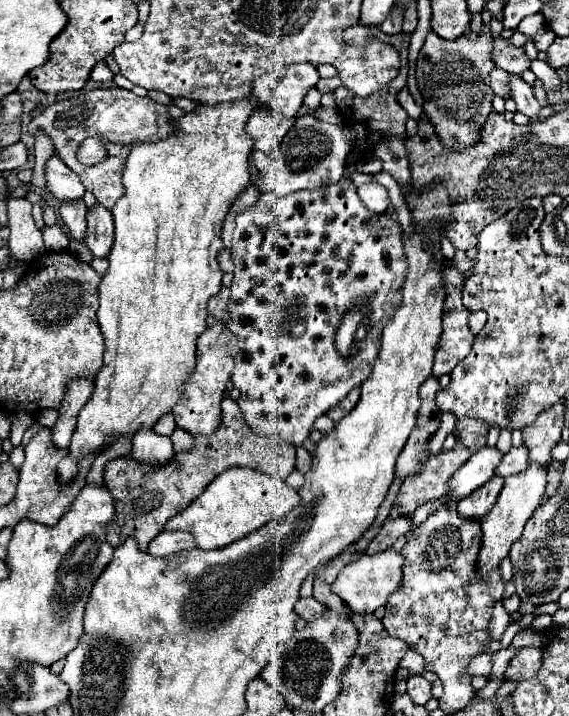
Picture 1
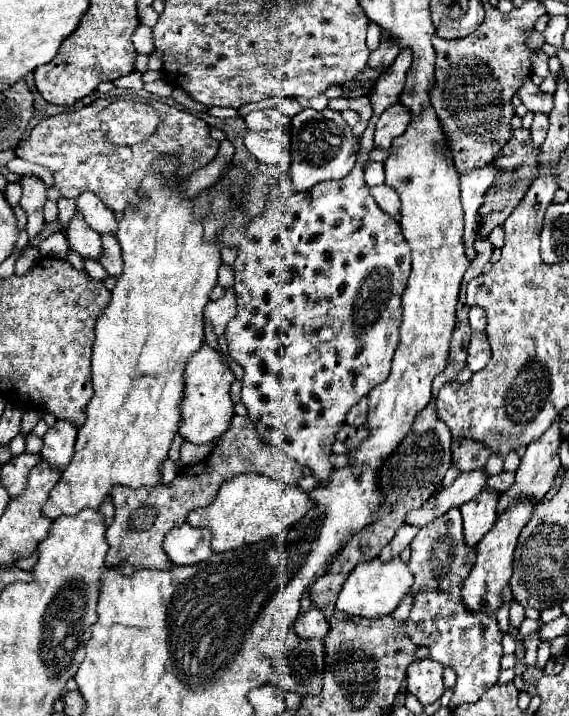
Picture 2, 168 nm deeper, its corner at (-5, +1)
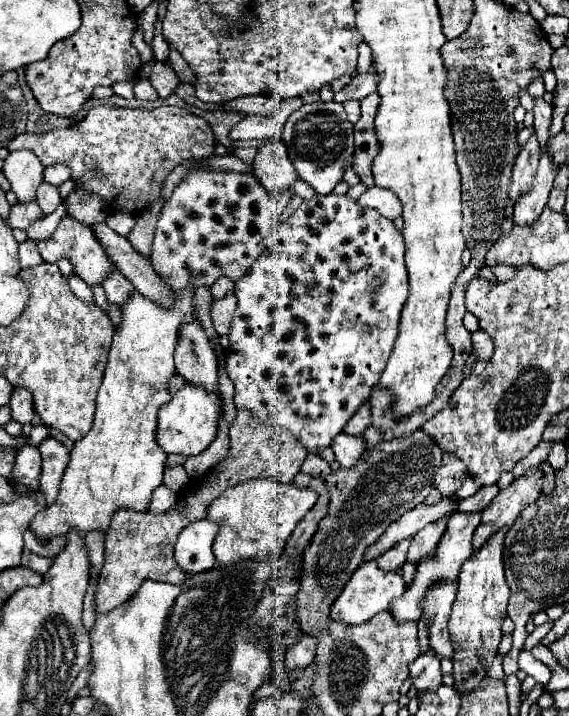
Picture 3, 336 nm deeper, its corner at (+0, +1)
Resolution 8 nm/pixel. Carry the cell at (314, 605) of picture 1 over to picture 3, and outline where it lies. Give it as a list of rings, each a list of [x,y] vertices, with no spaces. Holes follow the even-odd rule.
[[[303,634],[299,638],[299,644],[293,644],[291,648],[287,648],[285,654],[285,668],[289,672],[299,672],[299,668],[305,668],[309,664],[313,664],[315,658],[315,650],[317,650],[317,640],[311,634]]]

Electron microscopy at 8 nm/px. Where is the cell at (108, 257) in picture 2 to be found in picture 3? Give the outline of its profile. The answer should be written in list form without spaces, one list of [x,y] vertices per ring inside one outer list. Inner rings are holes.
[[[113,268],[113,272],[109,272],[107,280],[103,280],[103,288],[105,288],[107,300],[117,306],[121,306],[125,302],[127,294],[133,292],[133,284],[127,278],[123,278],[123,274],[117,272],[115,268]]]

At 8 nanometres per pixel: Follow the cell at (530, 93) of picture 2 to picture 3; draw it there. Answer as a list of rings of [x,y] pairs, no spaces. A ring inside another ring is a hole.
[[[535,98],[533,112],[535,112],[535,132],[537,132],[537,136],[547,136],[547,128],[551,124],[551,104],[545,102],[543,98]]]

